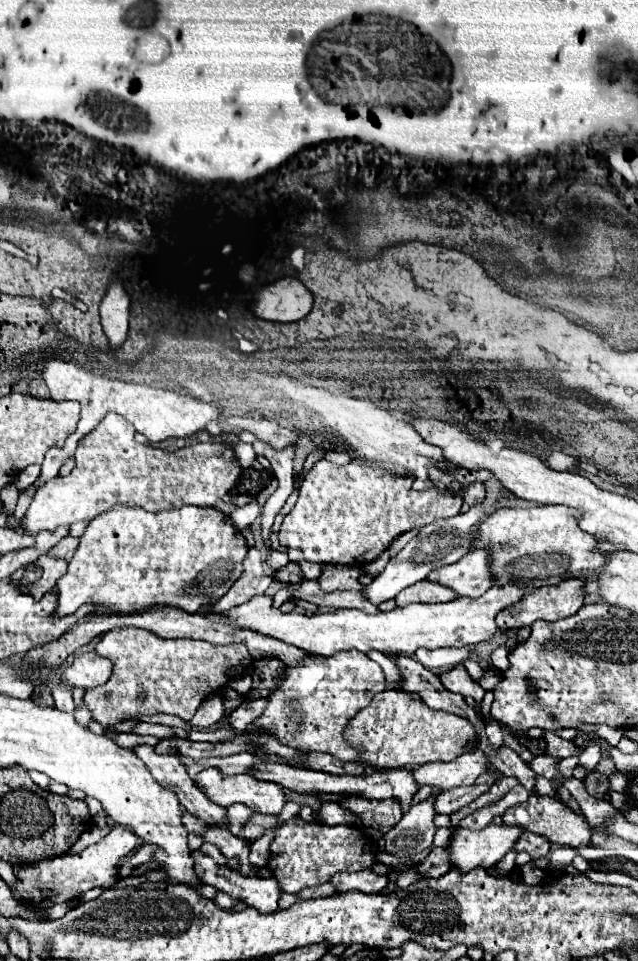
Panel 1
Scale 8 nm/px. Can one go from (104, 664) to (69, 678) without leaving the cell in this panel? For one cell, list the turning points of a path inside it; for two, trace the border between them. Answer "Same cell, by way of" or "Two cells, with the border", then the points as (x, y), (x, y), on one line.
Same cell, by way of (98, 668)

